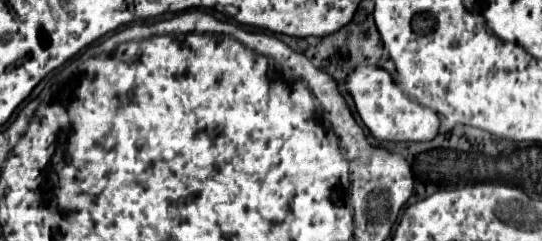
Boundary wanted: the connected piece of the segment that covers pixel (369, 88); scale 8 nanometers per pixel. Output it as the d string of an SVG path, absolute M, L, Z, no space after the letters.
M369 64L359 66L349 76L347 90L351 92L351 96L355 100L361 120L365 122L365 126L371 130L371 134L375 138L397 140L397 142L405 142L405 140L423 142L423 140L431 140L437 136L437 130L439 130L437 114L417 102L411 102L385 70L381 70L377 66L369 66Z

